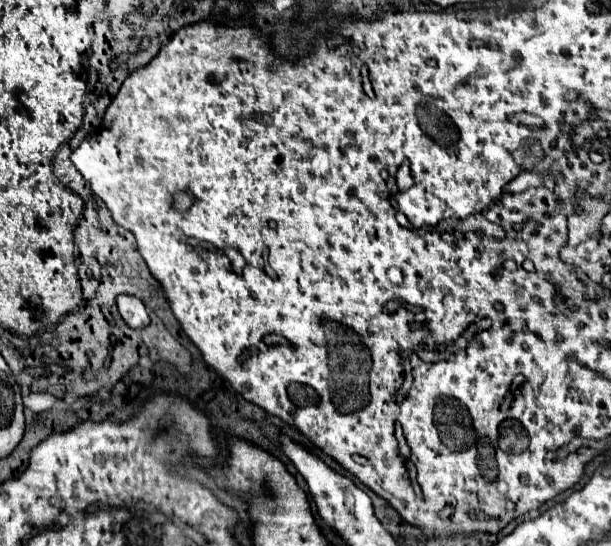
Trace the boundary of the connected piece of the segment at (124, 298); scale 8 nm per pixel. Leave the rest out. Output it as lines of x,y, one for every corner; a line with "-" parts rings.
120,294
116,298
116,306
122,314
122,318
136,330
144,328
150,324
150,318
148,318
148,312
142,304
142,300
138,300
136,296
128,296
128,294

